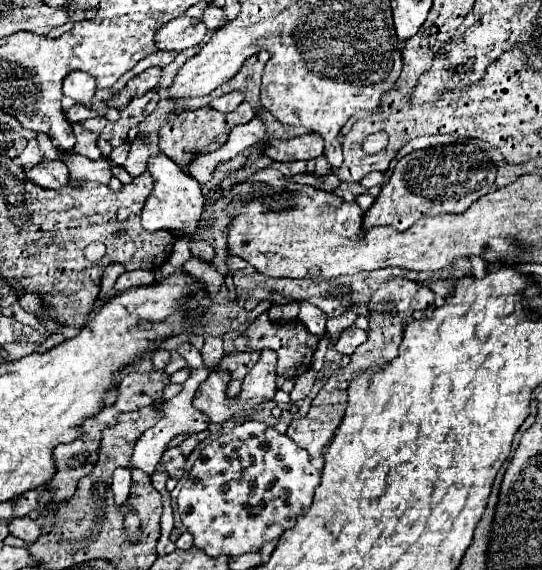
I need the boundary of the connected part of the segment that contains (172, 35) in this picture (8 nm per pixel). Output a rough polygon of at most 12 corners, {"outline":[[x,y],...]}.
{"outline":[[180,16],[156,32],[158,50],[200,44],[208,28]]}

